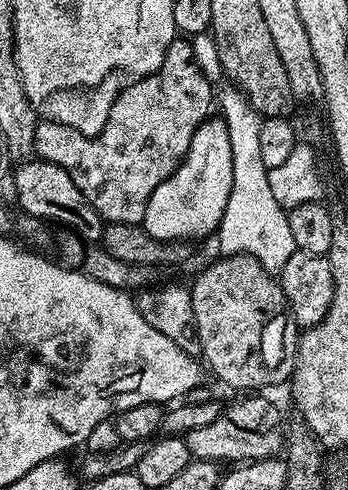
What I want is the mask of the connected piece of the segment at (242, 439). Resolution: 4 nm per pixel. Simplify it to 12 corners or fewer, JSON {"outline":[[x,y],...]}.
{"outline":[[247,395],[187,432],[194,460],[277,457],[282,412]]}

